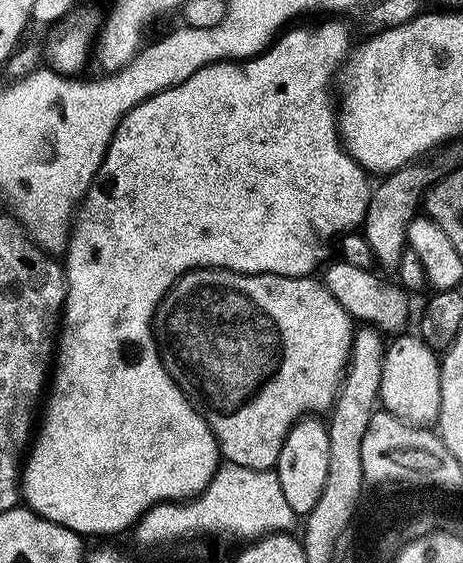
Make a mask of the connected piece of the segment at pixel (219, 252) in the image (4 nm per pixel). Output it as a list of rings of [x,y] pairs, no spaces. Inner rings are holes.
[[[321,23],[318,27],[297,26],[301,25],[290,26],[276,42],[252,59],[207,65],[191,77],[187,77],[187,81],[161,91],[158,95],[152,95],[150,99],[145,99],[139,105],[135,105],[135,109],[127,112],[115,129],[113,140],[109,142],[105,154],[103,175],[104,178],[109,178],[109,184],[105,187],[105,200],[94,215],[87,216],[81,224],[78,222],[72,228],[69,245],[63,255],[67,290],[59,334],[55,340],[51,382],[43,399],[39,426],[32,436],[19,482],[24,506],[36,515],[42,515],[44,519],[71,529],[82,537],[113,537],[109,535],[117,535],[128,527],[130,530],[155,504],[179,503],[200,495],[218,469],[217,438],[211,433],[200,410],[190,403],[188,395],[184,395],[177,388],[177,383],[161,364],[153,334],[153,315],[161,303],[161,298],[172,289],[174,283],[182,275],[202,267],[223,267],[226,271],[240,271],[242,275],[312,276],[316,272],[313,270],[317,266],[320,268],[330,258],[329,250],[332,247],[334,250],[335,244],[342,236],[360,228],[371,210],[370,176],[364,167],[360,167],[350,157],[342,144],[337,129],[335,95],[331,90],[345,60],[349,58],[349,31],[341,23]]]

